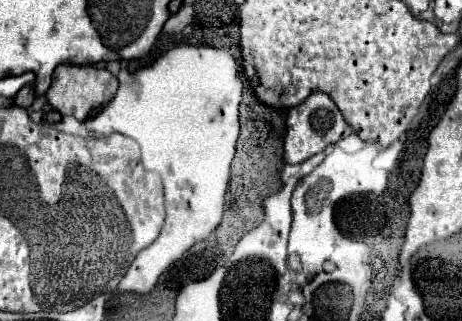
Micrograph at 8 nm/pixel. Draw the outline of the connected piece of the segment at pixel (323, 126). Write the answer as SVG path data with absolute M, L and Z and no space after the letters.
M312 92L302 104L294 106L286 114L286 136L284 136L284 160L288 164L300 164L310 156L324 152L326 146L352 134L352 128L340 114L338 106L324 92Z

